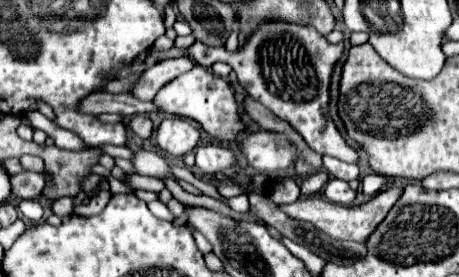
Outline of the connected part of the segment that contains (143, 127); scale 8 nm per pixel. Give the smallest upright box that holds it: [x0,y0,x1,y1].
[126,114,152,140]

